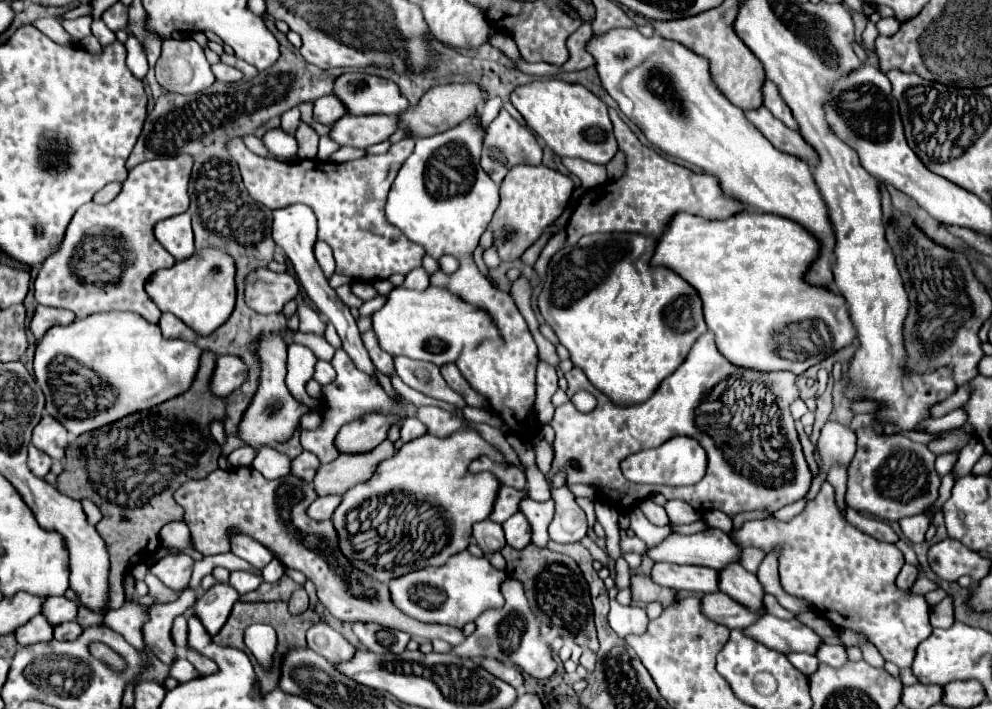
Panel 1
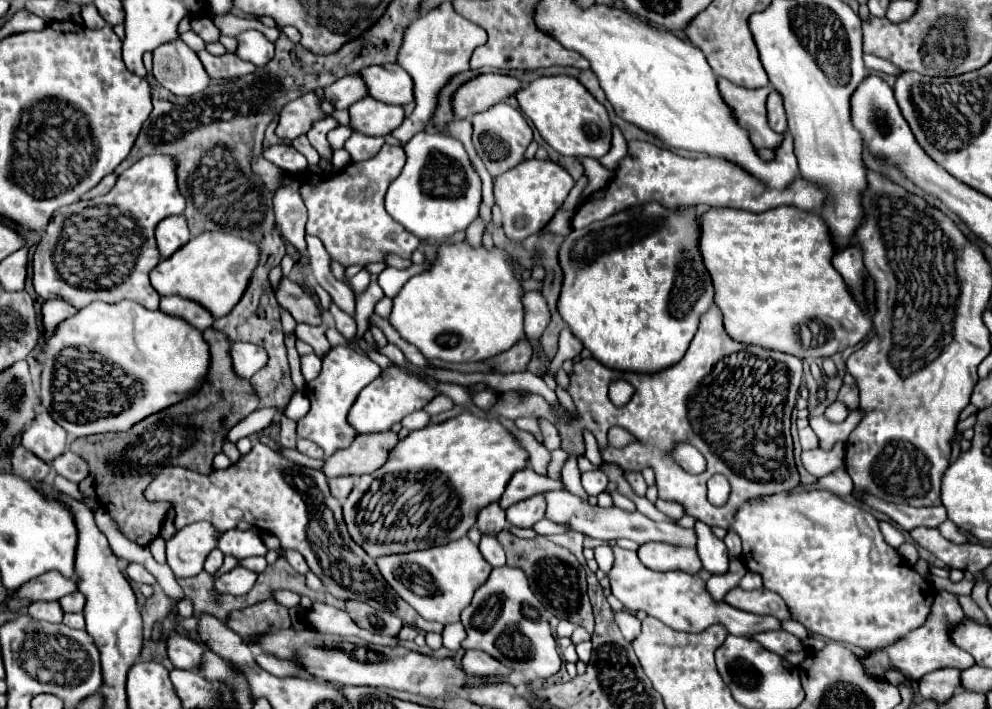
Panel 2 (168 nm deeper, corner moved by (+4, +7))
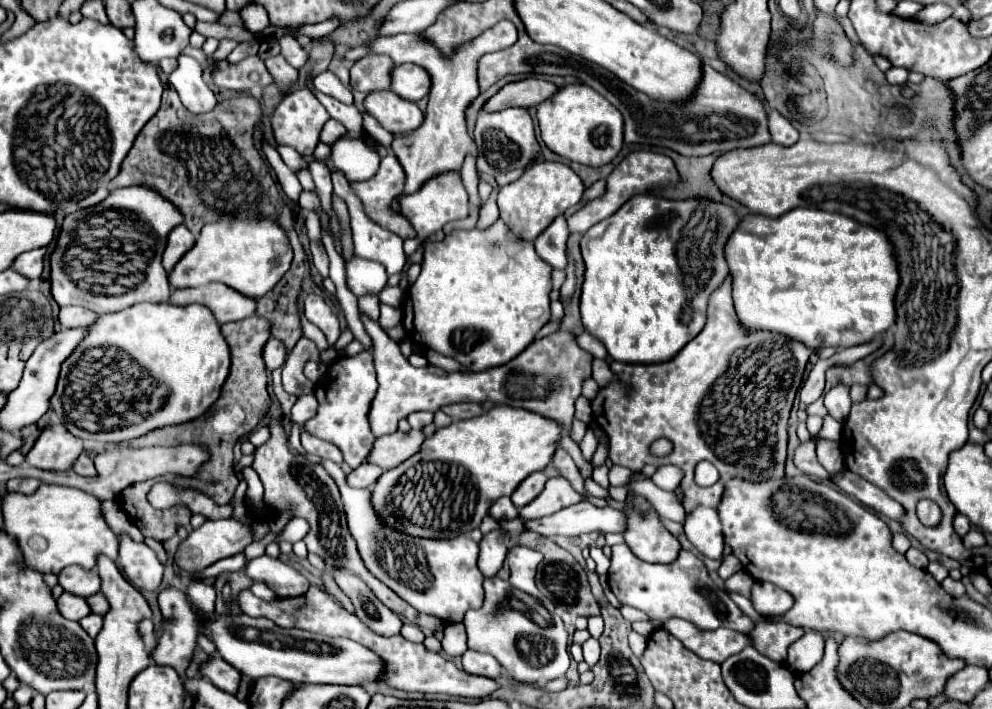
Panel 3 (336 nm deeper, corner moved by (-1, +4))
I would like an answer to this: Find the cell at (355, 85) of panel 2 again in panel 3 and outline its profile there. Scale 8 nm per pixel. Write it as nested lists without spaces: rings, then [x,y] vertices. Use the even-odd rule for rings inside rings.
[[[377,54],[363,56],[351,68],[353,88],[359,92],[365,92],[365,94],[369,94],[373,90],[389,88],[391,68],[393,68],[393,62],[387,56],[377,56]]]

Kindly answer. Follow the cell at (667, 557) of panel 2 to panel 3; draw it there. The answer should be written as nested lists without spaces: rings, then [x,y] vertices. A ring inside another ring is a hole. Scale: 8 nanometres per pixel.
[[[635,496],[633,508],[627,508],[625,542],[637,558],[653,564],[671,564],[681,552],[679,540],[663,528],[657,512],[641,496]]]

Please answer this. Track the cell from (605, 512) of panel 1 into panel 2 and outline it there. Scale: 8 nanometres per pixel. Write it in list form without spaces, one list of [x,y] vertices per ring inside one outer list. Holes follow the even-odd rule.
[[[618,545],[612,547],[614,551],[614,565],[608,573],[612,593],[616,599],[624,603],[626,609],[630,611],[646,611],[650,617],[660,619],[664,625],[684,631],[684,633],[702,633],[710,625],[722,625],[730,635],[752,635],[760,631],[770,631],[770,629],[780,629],[780,621],[776,617],[766,617],[766,615],[752,615],[746,611],[740,611],[724,601],[714,601],[712,595],[706,589],[704,579],[700,575],[690,575],[684,571],[650,571],[644,567],[636,555],[636,551],[626,551]]]

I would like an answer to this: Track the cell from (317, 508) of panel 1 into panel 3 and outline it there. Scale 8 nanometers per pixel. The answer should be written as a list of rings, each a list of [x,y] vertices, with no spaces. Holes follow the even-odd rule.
[[[361,464],[359,468],[355,468],[355,470],[351,470],[347,474],[347,482],[353,488],[369,488],[369,486],[375,484],[375,480],[381,474],[383,474],[383,470],[379,466],[375,466],[375,464]]]

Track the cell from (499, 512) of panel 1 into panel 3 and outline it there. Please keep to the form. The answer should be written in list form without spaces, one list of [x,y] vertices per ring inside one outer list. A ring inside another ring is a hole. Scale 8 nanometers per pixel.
[[[533,472],[531,476],[527,476],[519,486],[517,490],[511,494],[511,502],[517,506],[517,508],[523,508],[527,502],[531,502],[535,496],[541,494],[541,490],[545,488],[545,482],[547,482],[547,476],[543,472]]]

